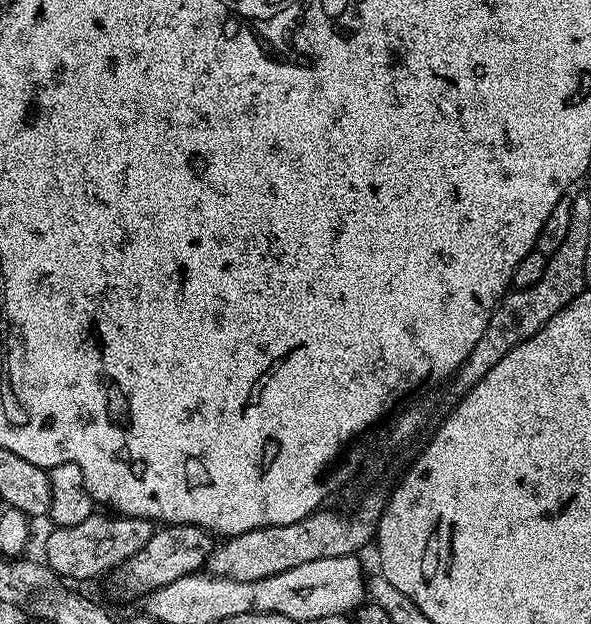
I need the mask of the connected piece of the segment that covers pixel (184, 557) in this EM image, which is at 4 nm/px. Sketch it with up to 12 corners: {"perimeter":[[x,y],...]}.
{"perimeter":[[168,524],[113,572],[146,597],[196,575],[213,547],[197,524]]}

